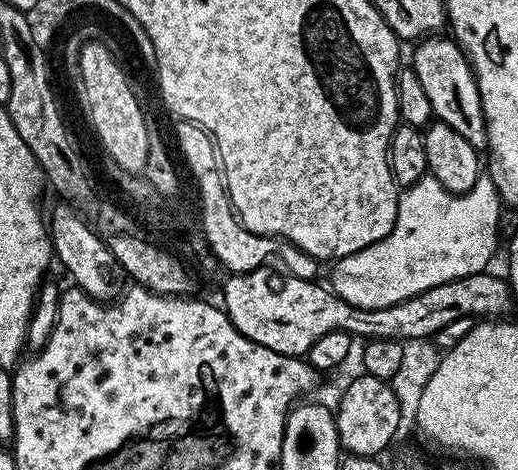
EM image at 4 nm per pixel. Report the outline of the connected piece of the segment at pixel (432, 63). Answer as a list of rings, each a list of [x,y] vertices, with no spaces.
[[[448,35],[423,38],[413,49],[416,50],[412,53],[410,67],[418,75],[422,88],[430,98],[435,120],[454,127],[454,131],[458,131],[458,135],[462,135],[466,143],[470,143],[477,151],[483,150],[488,143],[488,123],[484,119],[476,77],[464,50]]]

